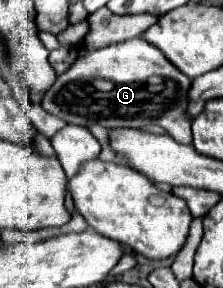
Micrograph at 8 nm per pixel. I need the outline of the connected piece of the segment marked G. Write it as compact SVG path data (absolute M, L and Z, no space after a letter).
M135 37L127 39L123 43L115 43L97 51L91 51L83 57L77 57L77 61L71 65L69 71L59 75L51 89L43 95L41 107L63 119L65 123L71 125L101 125L105 129L113 127L147 127L147 125L161 125L167 129L167 133L177 139L179 143L189 145L191 143L191 117L187 115L187 105L189 105L189 89L191 89L191 79L183 75L169 59L159 51L155 45L145 43L145 39Z

